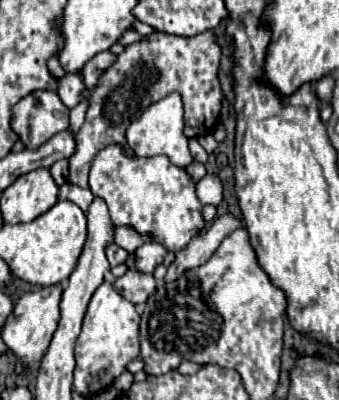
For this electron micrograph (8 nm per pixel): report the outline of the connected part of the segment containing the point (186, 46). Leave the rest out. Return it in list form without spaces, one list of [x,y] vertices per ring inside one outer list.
[[[153,31],[143,41],[135,41],[125,47],[117,61],[99,77],[93,89],[83,91],[83,99],[89,101],[87,115],[83,127],[75,133],[75,153],[69,161],[69,177],[67,181],[79,187],[87,187],[89,167],[93,157],[107,145],[121,145],[127,157],[135,157],[131,147],[127,147],[125,131],[127,127],[141,117],[141,113],[177,91],[183,95],[185,107],[185,135],[195,139],[213,131],[219,121],[221,111],[221,85],[217,79],[221,49],[215,43],[215,35],[211,31],[199,33],[195,37],[179,37],[163,31]]]

